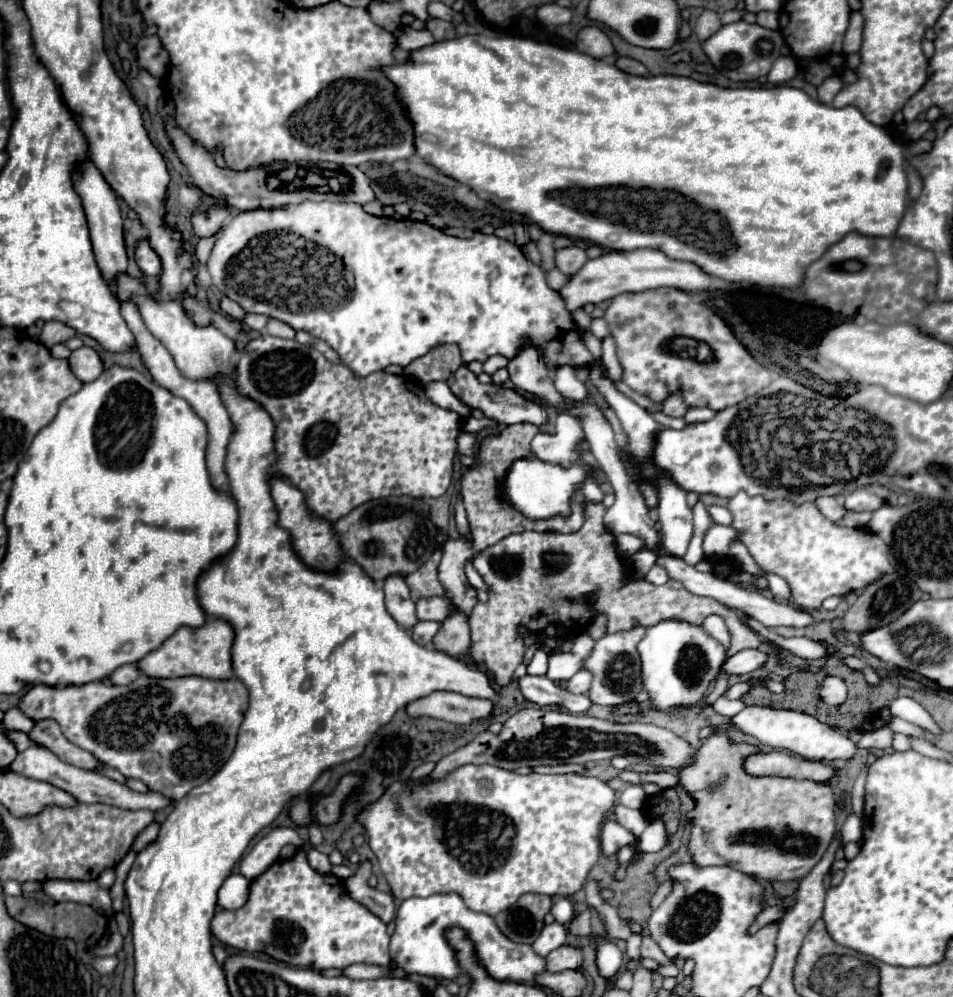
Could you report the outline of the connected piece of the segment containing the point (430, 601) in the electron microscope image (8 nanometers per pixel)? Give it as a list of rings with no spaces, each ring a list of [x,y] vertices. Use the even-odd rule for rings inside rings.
[[[428,597],[428,599],[420,599],[416,603],[416,613],[420,621],[438,621],[442,623],[444,619],[448,619],[448,611],[452,611],[452,607],[448,607],[448,597]]]

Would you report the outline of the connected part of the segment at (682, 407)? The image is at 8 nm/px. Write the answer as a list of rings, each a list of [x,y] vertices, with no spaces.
[[[674,391],[672,395],[668,395],[668,399],[664,399],[662,403],[662,413],[670,417],[684,417],[688,409],[690,407],[684,403],[684,395],[680,395],[680,391]]]

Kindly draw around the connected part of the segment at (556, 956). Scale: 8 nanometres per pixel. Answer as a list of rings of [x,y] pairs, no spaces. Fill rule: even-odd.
[[[574,945],[558,947],[556,951],[550,951],[546,957],[546,971],[566,971],[566,969],[578,969],[582,965],[582,949]]]

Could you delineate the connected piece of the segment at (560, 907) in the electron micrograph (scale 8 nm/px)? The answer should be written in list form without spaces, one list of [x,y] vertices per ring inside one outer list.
[[[558,897],[558,899],[554,901],[550,913],[554,915],[554,919],[556,919],[558,923],[566,925],[566,923],[570,923],[570,921],[574,919],[574,905],[572,905],[570,899],[566,899],[566,897]]]

